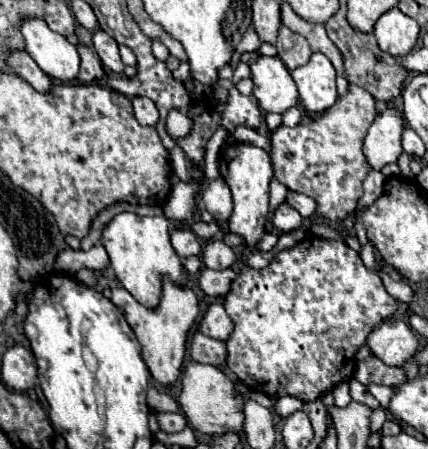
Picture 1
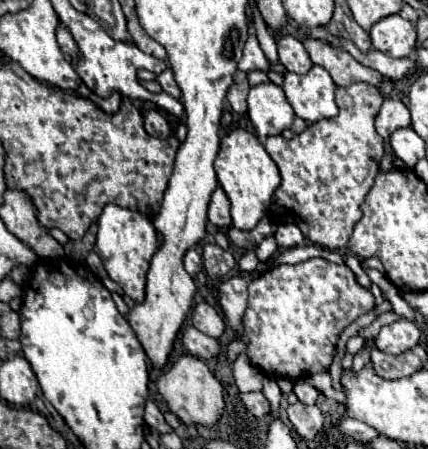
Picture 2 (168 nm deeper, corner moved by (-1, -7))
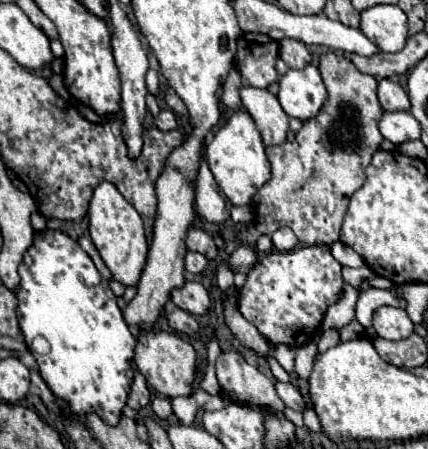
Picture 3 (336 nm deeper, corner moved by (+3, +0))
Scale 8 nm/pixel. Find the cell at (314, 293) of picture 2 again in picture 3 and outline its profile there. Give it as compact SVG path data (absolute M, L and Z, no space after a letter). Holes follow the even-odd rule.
M299 246L291 252L271 252L249 272L239 294L239 312L269 344L299 348L321 328L325 312L343 296L341 264L321 246Z

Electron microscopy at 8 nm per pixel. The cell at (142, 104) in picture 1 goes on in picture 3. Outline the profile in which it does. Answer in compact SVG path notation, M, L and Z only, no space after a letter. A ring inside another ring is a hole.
M163 108L163 110L159 112L159 116L153 120L153 124L155 124L159 130L173 130L173 128L177 128L177 118L175 118L173 110Z

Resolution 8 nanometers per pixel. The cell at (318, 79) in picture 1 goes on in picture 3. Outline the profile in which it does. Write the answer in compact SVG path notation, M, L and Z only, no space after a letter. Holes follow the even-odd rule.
M309 64L301 70L289 70L279 80L277 98L287 116L295 116L301 122L317 116L327 102L327 88L319 68Z

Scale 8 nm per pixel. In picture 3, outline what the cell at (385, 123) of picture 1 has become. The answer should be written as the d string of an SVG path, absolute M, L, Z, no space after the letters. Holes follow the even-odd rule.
M379 80L379 104L385 112L409 110L409 98L397 80Z

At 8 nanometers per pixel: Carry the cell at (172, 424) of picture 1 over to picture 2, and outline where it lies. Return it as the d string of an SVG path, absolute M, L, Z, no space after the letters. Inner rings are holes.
M151 399L145 403L145 413L143 413L143 419L145 419L145 423L147 423L149 427L157 429L159 433L169 433L169 431L173 431L173 429L165 423L163 413L157 409L157 405L155 405Z

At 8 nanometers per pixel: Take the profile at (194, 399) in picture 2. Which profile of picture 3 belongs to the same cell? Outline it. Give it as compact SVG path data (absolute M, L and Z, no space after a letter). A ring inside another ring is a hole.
M147 332L147 342L137 342L135 348L135 364L137 370L145 376L147 384L161 396L173 400L177 396L191 396L193 394L193 382L195 382L195 366L197 366L197 354L193 346L183 340L175 332Z

